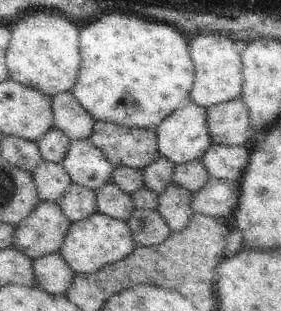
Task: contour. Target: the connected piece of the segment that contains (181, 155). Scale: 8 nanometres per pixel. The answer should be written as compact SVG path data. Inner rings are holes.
M189 101L154 128L159 154L175 165L203 158L210 148L207 109Z

